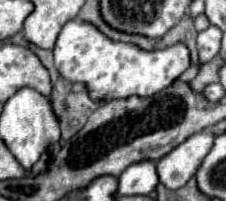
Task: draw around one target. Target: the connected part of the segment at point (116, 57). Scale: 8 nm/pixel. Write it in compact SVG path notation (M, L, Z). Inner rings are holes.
M70 20L58 34L54 46L54 66L62 78L84 84L94 102L106 104L116 98L148 98L162 92L190 66L190 52L182 42L162 50L144 50L136 44L110 40L90 22Z

